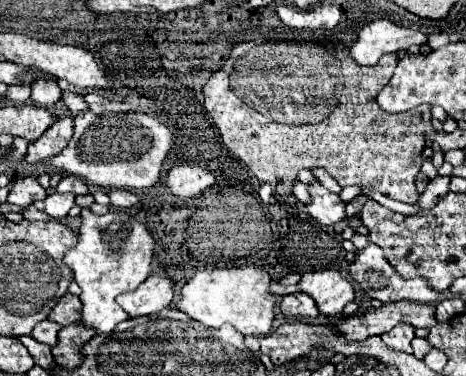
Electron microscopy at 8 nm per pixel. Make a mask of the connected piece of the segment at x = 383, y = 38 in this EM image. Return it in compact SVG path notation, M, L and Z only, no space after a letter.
M378 19L362 27L358 41L352 45L352 57L358 65L376 65L386 53L406 51L410 45L426 45L428 37L410 27L394 25L388 19Z

